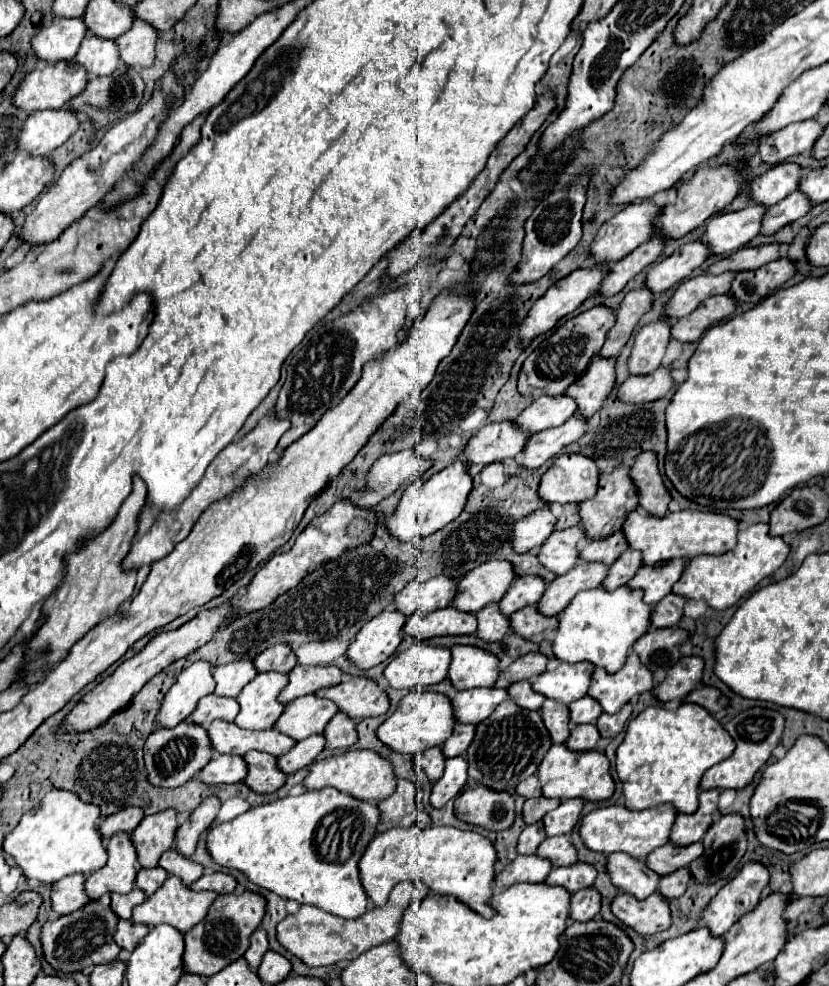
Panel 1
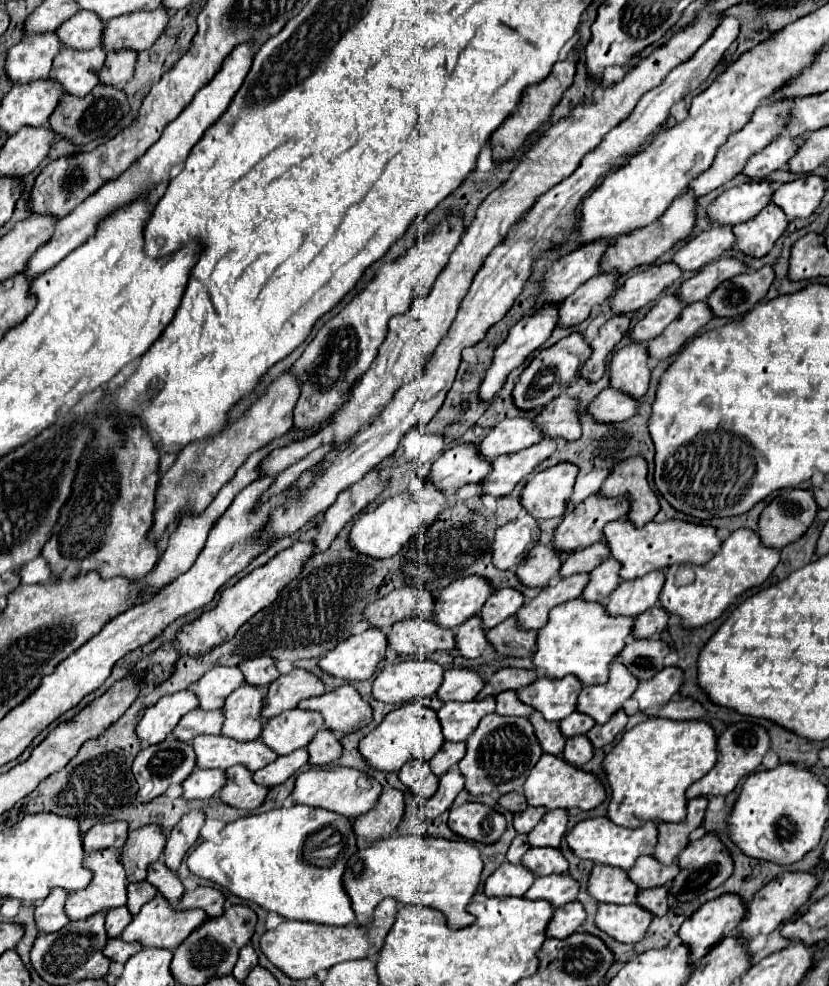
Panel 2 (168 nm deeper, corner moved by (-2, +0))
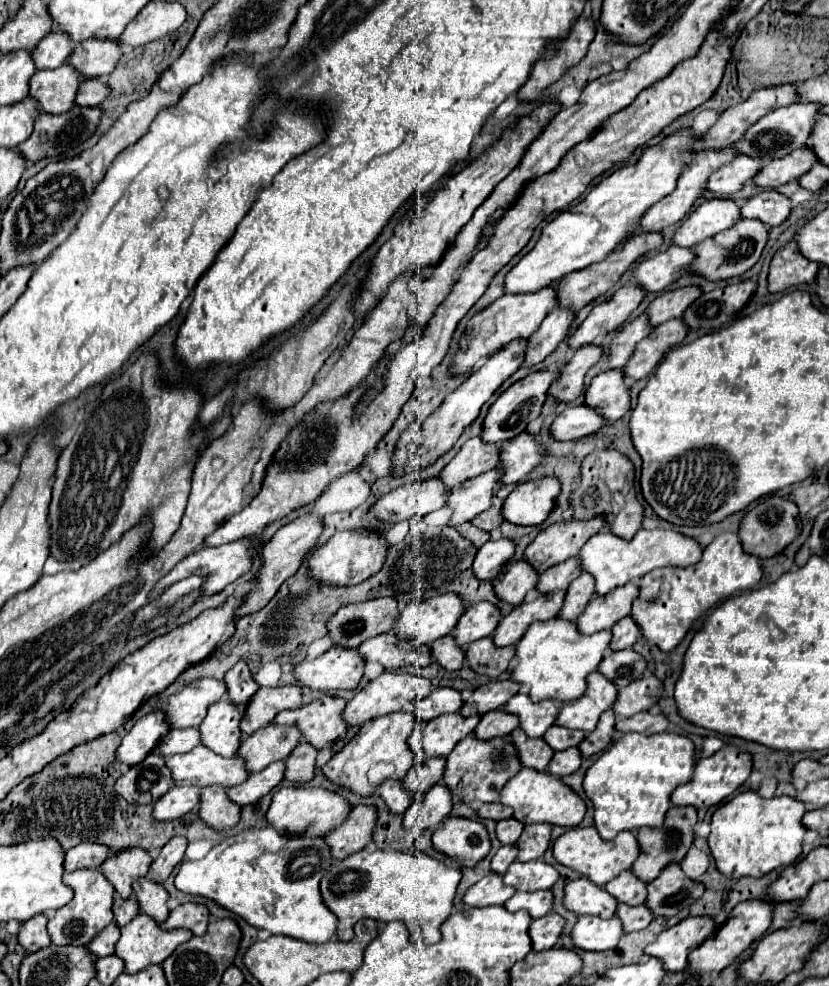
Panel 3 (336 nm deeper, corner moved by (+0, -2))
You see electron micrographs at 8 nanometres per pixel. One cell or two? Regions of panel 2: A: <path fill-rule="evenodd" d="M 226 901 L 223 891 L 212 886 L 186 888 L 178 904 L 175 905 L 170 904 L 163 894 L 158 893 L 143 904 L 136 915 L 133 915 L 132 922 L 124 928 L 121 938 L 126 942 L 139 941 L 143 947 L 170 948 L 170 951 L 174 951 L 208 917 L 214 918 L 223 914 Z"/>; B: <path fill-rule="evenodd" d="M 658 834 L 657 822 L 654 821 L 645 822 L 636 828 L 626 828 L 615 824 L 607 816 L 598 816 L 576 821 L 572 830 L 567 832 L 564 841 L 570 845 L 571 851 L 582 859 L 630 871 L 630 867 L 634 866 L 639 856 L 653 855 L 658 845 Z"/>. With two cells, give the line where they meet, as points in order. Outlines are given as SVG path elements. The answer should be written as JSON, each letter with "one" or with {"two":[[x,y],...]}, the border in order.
{"A":{"two":[[178,904],[183,909],[201,907],[208,916]]},"B":"one"}

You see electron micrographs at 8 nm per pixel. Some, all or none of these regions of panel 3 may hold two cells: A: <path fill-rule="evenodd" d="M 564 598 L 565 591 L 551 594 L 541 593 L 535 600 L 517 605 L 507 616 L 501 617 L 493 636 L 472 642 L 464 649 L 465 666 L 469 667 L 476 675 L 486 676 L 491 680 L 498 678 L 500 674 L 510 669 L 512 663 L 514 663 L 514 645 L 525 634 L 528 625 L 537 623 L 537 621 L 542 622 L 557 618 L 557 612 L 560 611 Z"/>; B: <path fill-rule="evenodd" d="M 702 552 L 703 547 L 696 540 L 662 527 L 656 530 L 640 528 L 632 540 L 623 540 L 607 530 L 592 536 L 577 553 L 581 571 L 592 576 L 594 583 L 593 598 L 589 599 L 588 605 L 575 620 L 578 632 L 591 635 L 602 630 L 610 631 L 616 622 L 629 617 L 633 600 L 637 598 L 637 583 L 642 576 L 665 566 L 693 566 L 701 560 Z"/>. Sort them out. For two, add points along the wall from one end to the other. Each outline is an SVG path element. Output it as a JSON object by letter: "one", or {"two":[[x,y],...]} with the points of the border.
{"A":{"two":[[491,636],[494,646],[513,645]]},"B":{"two":[[636,583],[629,582],[618,586],[606,595],[594,594]]}}

